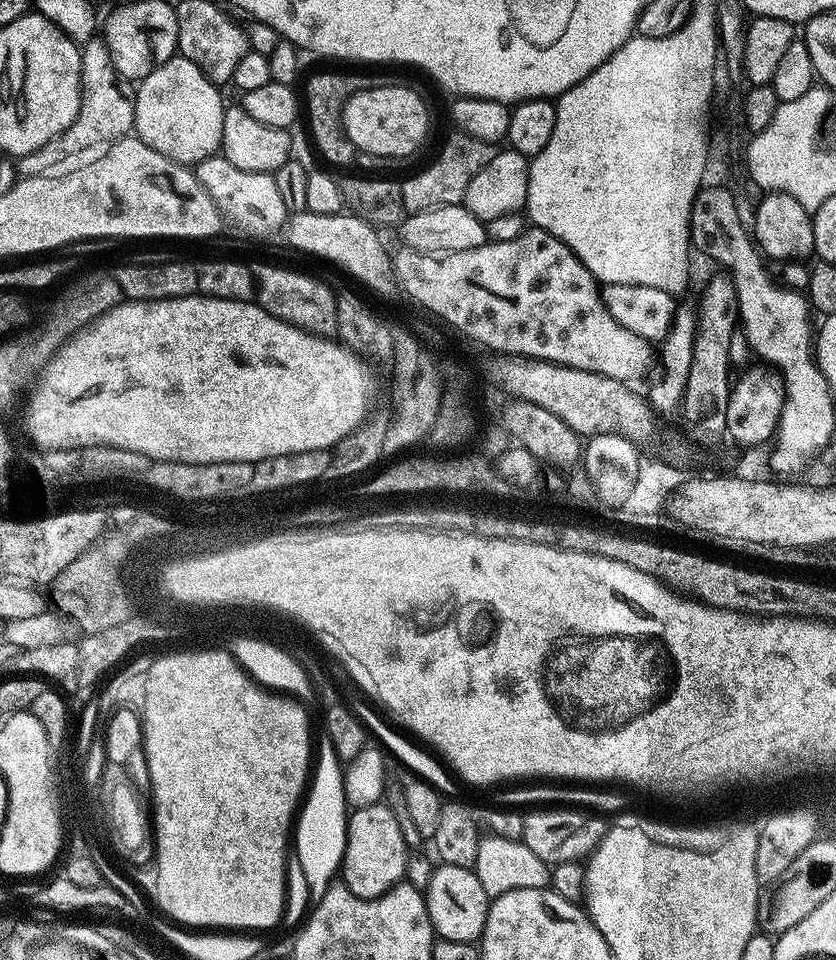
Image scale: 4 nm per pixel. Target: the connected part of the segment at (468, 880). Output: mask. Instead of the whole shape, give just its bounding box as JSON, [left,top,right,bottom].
[423,863,490,944]

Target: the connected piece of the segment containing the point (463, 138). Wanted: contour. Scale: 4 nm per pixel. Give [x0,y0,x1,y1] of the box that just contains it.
[399,130,494,213]

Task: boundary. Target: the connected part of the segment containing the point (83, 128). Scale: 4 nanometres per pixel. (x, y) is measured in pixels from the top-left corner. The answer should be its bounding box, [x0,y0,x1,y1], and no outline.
[19,38,134,177]

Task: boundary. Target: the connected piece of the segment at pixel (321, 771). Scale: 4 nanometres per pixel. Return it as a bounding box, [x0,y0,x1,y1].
[294,742,348,898]

